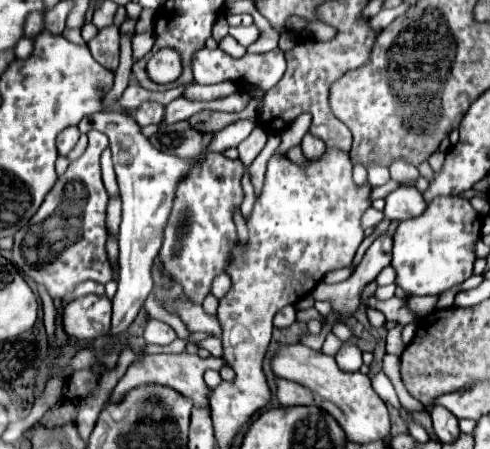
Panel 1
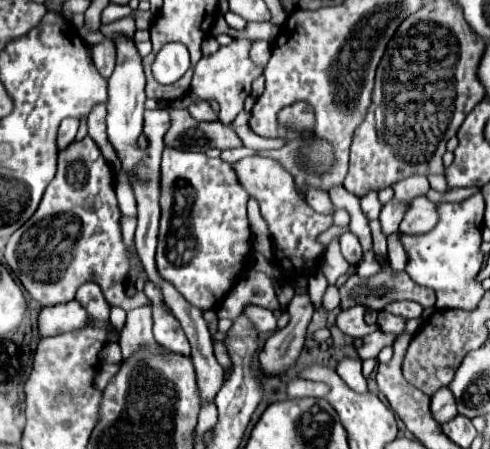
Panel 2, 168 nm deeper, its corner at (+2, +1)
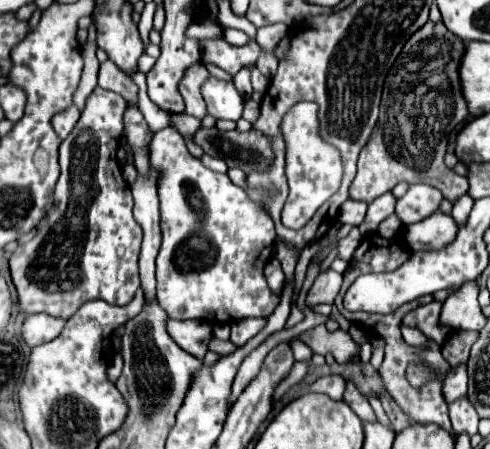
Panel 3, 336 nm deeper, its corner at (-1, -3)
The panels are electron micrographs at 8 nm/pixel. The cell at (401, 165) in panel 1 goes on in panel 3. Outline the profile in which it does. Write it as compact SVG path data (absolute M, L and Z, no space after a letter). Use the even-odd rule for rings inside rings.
M411 184L407 194L397 200L395 214L399 216L401 224L405 224L407 220L417 222L417 220L423 220L423 218L431 216L433 212L437 212L441 200L443 200L443 196L437 188L433 188L429 184Z

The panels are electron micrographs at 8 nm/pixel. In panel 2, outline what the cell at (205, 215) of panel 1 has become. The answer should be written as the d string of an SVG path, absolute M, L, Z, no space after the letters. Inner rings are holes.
M164 148L160 166L160 234L156 268L192 306L218 310L252 258L252 232L246 214L248 196L238 184L232 164L200 152Z

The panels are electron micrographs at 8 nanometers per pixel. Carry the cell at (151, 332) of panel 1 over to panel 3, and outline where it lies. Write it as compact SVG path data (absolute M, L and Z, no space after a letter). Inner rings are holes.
M167 318L167 332L185 352L203 360L211 338L211 324L201 320L173 320Z

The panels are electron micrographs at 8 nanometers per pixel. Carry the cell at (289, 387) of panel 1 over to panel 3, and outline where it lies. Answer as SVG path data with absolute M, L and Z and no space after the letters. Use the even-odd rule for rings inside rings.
M323 376L309 386L309 392L321 392L333 400L341 400L345 392L345 380L341 376Z

